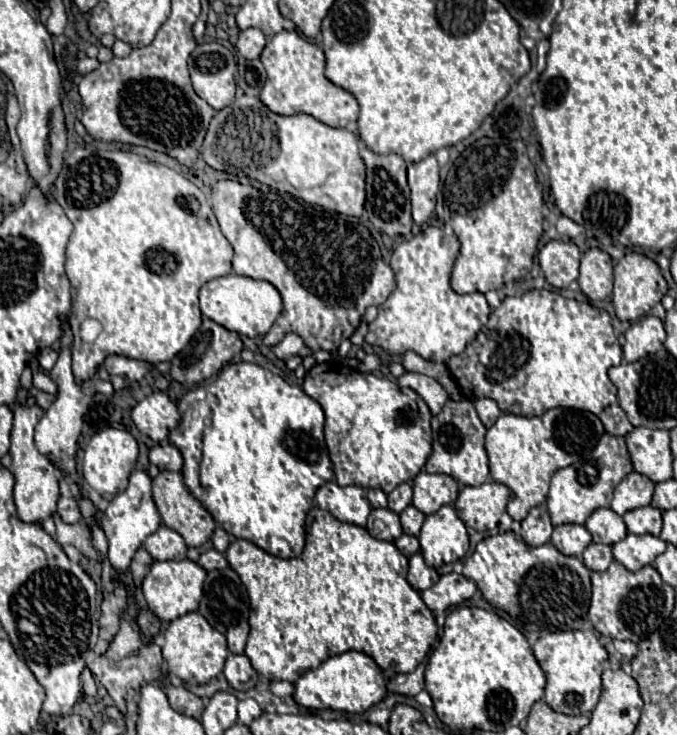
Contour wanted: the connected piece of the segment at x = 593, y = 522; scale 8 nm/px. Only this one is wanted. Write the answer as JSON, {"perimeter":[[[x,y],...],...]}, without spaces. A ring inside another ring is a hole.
{"perimeter":[[[598,508],[596,512],[592,512],[584,526],[588,528],[596,544],[610,546],[610,544],[616,544],[618,540],[624,540],[628,534],[622,516],[618,516],[610,508]]]}

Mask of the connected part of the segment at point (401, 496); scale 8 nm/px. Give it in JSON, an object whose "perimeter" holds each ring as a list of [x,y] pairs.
{"perimeter":[[[400,484],[388,494],[388,508],[396,514],[400,514],[410,504],[412,504],[412,486],[410,484]]]}

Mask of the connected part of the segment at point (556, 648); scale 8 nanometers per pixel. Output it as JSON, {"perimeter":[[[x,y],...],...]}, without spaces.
{"perimeter":[[[568,630],[542,636],[534,644],[534,656],[540,668],[546,672],[546,704],[562,714],[584,714],[588,716],[598,704],[602,682],[602,664],[608,660],[608,652],[598,642],[598,636],[592,630]]]}

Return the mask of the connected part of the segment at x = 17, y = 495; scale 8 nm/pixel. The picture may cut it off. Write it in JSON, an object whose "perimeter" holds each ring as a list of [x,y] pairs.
{"perimeter":[[[18,404],[14,410],[14,428],[12,428],[12,446],[10,446],[10,456],[12,456],[12,474],[16,478],[14,486],[14,502],[18,508],[18,518],[28,524],[42,524],[46,518],[50,518],[56,512],[56,502],[58,502],[58,484],[60,484],[60,470],[52,466],[52,462],[42,456],[36,446],[34,446],[34,426],[38,420],[44,416],[44,410],[40,406],[24,406]]]}

